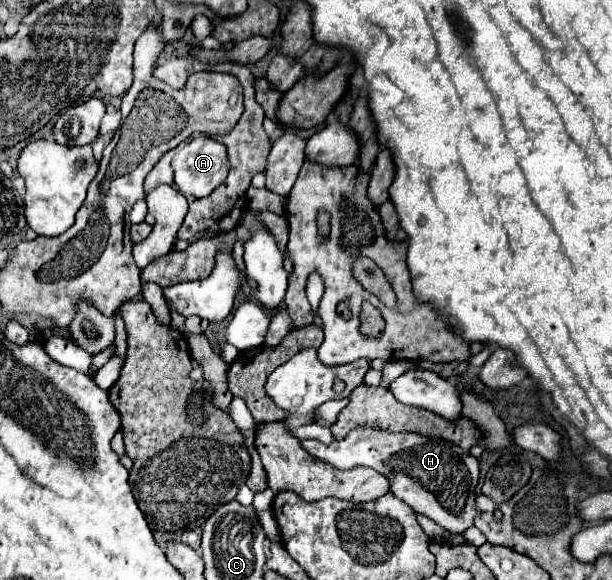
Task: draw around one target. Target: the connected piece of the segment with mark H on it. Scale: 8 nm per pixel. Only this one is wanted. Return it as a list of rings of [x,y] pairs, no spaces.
[[[354,427],[342,441],[324,445],[316,439],[304,439],[302,447],[310,455],[324,459],[324,463],[330,463],[338,469],[364,465],[382,473],[390,481],[390,491],[396,497],[410,503],[416,513],[442,523],[442,527],[448,527],[448,531],[464,533],[474,525],[480,465],[476,457],[460,449],[456,443],[432,439],[430,435],[420,435],[416,431],[392,433],[380,427]]]

